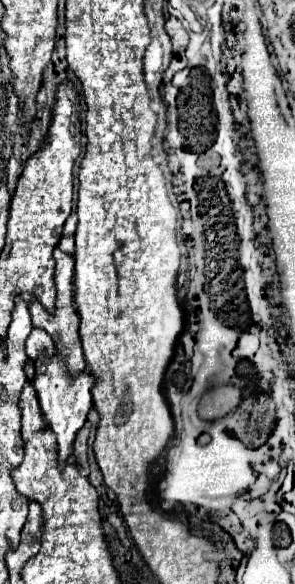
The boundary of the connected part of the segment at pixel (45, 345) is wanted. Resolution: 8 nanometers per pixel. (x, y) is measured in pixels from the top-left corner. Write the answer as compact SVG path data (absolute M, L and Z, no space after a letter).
M33 328L25 344L27 344L25 352L27 352L27 356L29 356L31 360L35 360L35 358L41 354L41 350L43 350L43 352L47 352L47 354L51 354L51 352L55 350L55 346L53 346L51 338L49 338L49 336L47 336L47 332L45 332L45 330L41 330L41 328Z

